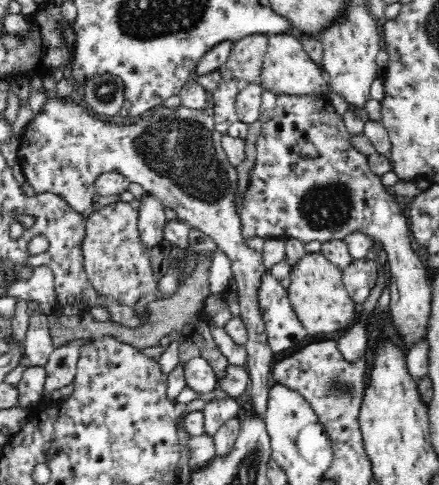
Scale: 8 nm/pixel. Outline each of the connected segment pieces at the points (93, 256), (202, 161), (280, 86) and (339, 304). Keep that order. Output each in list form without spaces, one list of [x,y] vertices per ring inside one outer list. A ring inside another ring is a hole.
[[[134,199],[131,202],[112,202],[102,208],[98,208],[90,214],[86,220],[86,238],[82,246],[84,255],[84,268],[91,285],[98,291],[98,294],[110,297],[112,302],[121,302],[126,305],[135,305],[139,298],[158,290],[160,276],[152,268],[152,247],[146,246],[142,241],[139,222],[139,201]]]
[[[55,97],[47,98],[44,104],[44,108],[42,108],[42,112],[40,112],[40,114],[36,114],[34,118],[28,122],[28,126],[26,126],[26,132],[24,133],[25,134],[22,136],[22,138],[20,138],[21,146],[17,152],[17,161],[21,165],[25,180],[36,192],[39,193],[50,191],[54,194],[61,194],[62,197],[66,199],[66,202],[69,202],[70,205],[74,207],[74,209],[84,212],[93,203],[92,196],[95,193],[95,186],[93,182],[95,181],[95,178],[102,173],[117,171],[124,175],[130,183],[138,183],[145,191],[150,191],[152,194],[154,194],[154,196],[158,197],[166,208],[172,208],[172,210],[175,210],[180,220],[185,220],[192,228],[201,230],[204,234],[207,234],[215,242],[217,248],[220,248],[220,250],[222,250],[222,252],[224,252],[224,254],[230,258],[230,262],[232,262],[232,274],[238,283],[239,303],[241,310],[240,316],[242,317],[242,320],[244,321],[244,324],[247,327],[249,333],[249,338],[245,345],[249,356],[247,359],[247,364],[244,367],[248,370],[250,379],[252,380],[252,384],[250,384],[250,399],[252,410],[254,414],[260,414],[264,417],[267,410],[269,394],[268,377],[271,375],[272,360],[274,360],[275,353],[271,350],[271,347],[268,343],[267,329],[264,324],[264,317],[262,317],[262,307],[260,307],[260,295],[258,295],[258,292],[260,292],[262,276],[264,276],[268,270],[266,265],[264,265],[263,253],[252,248],[248,248],[245,245],[245,238],[242,236],[241,218],[238,214],[236,214],[235,206],[233,203],[233,192],[237,187],[237,170],[228,162],[228,159],[223,153],[223,148],[221,145],[222,135],[220,135],[220,132],[216,131],[215,124],[213,123],[213,115],[206,113],[206,109],[192,110],[180,105],[178,108],[172,108],[172,110],[170,110],[169,108],[164,108],[161,105],[155,107],[152,110],[152,113],[148,116],[136,119],[130,124],[127,123],[116,125],[111,124],[110,122],[104,122],[99,118],[96,118],[93,113],[90,113],[90,111],[88,111],[86,108],[83,108],[74,101]]]
[[[287,34],[267,35],[267,51],[263,62],[262,74],[259,77],[263,90],[268,89],[277,95],[326,93],[328,81],[319,72],[319,68],[309,59],[300,40]]]
[[[306,252],[302,256],[298,266],[291,271],[287,293],[297,317],[312,340],[320,339],[326,334],[346,332],[359,321],[357,303],[343,285],[341,270],[328,262],[320,252]]]

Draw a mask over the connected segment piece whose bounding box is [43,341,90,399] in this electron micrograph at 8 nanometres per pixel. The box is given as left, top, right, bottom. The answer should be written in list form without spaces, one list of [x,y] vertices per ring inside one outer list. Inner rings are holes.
[[[73,341],[53,350],[49,362],[43,367],[46,370],[43,392],[46,399],[54,390],[73,384],[77,372],[77,362],[80,358],[80,348],[88,343],[90,341]]]

